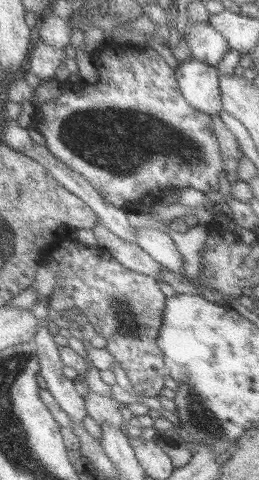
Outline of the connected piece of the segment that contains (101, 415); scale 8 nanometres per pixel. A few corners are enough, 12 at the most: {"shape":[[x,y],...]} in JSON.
{"shape":[[90,389],[83,397],[88,416],[99,425],[124,430],[120,404]]}

